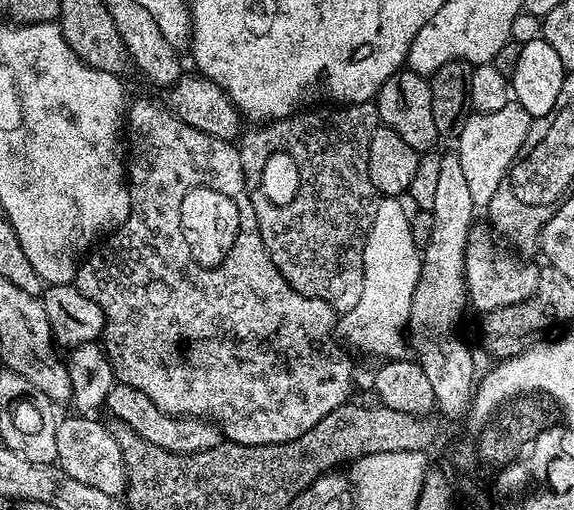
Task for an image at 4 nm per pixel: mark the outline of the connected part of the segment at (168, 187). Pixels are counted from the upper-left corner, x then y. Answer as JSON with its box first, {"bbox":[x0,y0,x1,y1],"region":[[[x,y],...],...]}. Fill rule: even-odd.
{"bbox":[75,98,353,446],"region":[[[145,98],[139,99],[138,102],[130,101],[128,103],[127,146],[128,149],[129,146],[133,149],[133,155],[130,158],[128,155],[127,158],[127,181],[129,184],[129,199],[131,200],[129,215],[122,226],[118,226],[116,230],[112,231],[78,265],[75,285],[91,300],[95,300],[95,304],[99,304],[99,308],[105,314],[103,349],[109,356],[109,363],[113,365],[114,375],[124,385],[131,388],[139,388],[144,394],[151,396],[151,400],[159,409],[166,410],[168,414],[174,416],[200,416],[202,419],[212,420],[219,427],[220,433],[222,430],[226,434],[224,437],[228,441],[237,442],[241,446],[266,446],[267,444],[279,444],[287,440],[295,440],[299,436],[303,436],[303,432],[315,428],[315,424],[319,424],[319,420],[323,420],[323,416],[335,412],[335,408],[346,405],[350,401],[349,389],[353,386],[353,362],[349,359],[350,351],[340,341],[337,343],[333,339],[333,330],[335,334],[335,311],[319,298],[307,300],[306,294],[300,294],[299,296],[295,296],[295,293],[291,294],[287,290],[287,284],[283,284],[284,278],[279,278],[279,268],[273,263],[267,248],[263,244],[261,233],[255,220],[255,208],[251,208],[251,200],[245,187],[240,149],[233,142],[224,142],[222,138],[216,138],[210,134],[203,133],[202,130],[191,128],[183,120],[176,118],[172,110],[166,108],[162,103],[161,106],[157,102],[148,102]],[[196,186],[206,186],[209,189],[215,189],[217,192],[223,192],[224,196],[229,196],[232,203],[238,206],[239,212],[239,228],[241,231],[237,241],[230,248],[224,263],[209,269],[201,266],[192,258],[180,226],[180,205],[183,201],[183,196],[186,196],[187,192],[195,189]],[[249,384],[261,384],[259,392],[265,396],[265,402],[279,402],[277,408],[281,408],[281,402],[283,402],[283,418],[279,418],[279,420],[283,420],[283,426],[277,424],[277,430],[271,430],[273,436],[269,436],[269,430],[259,430],[259,422],[261,422],[261,428],[263,428],[265,418],[257,420],[257,424],[255,424],[255,420],[247,420],[247,418],[243,420],[243,414],[251,414],[247,410],[243,412],[243,406],[241,406],[243,402],[249,402],[249,388],[251,388]]]}

